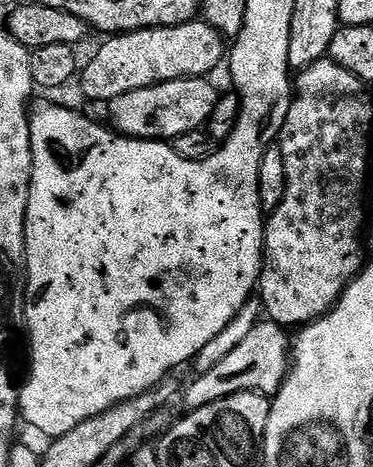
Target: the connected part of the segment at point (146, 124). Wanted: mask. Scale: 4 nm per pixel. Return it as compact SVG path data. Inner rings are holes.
M182 78L172 82L162 82L156 86L146 86L115 98L109 104L109 110L115 117L114 129L126 137L172 140L190 130L206 127L211 121L211 113L220 97L220 91L215 91L211 80Z

